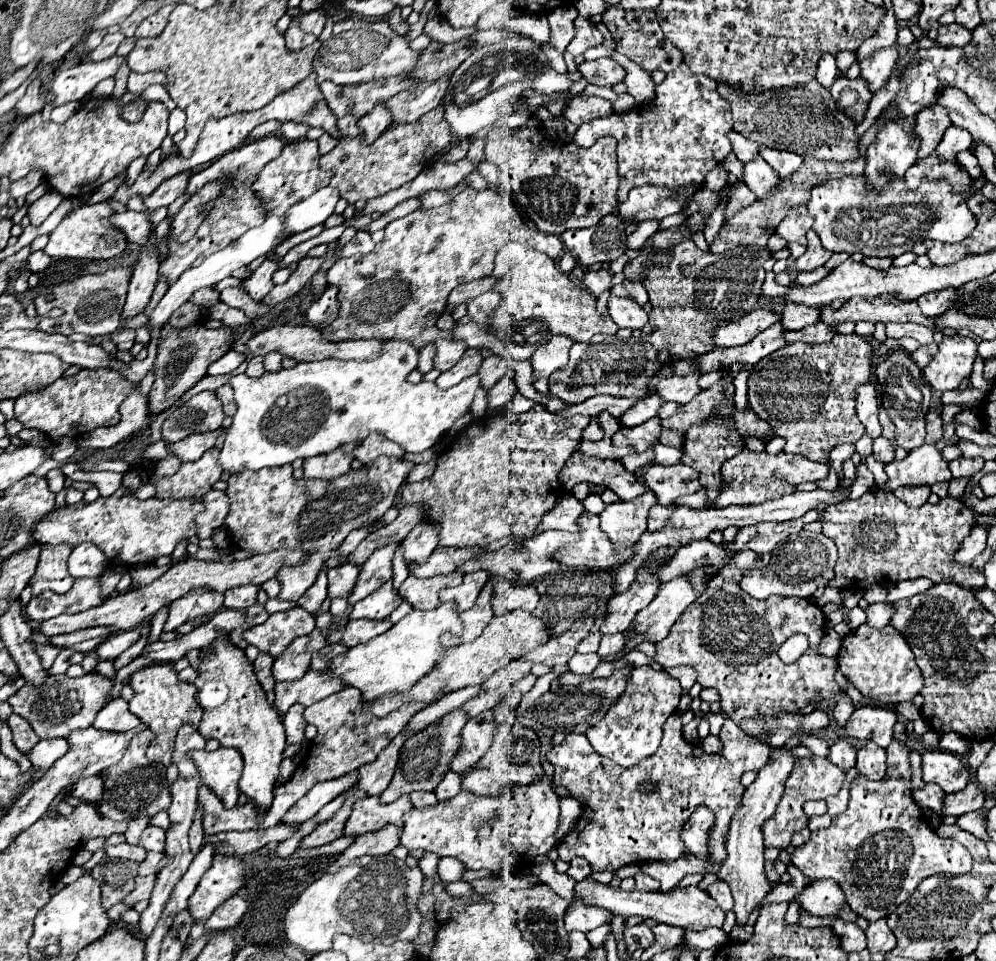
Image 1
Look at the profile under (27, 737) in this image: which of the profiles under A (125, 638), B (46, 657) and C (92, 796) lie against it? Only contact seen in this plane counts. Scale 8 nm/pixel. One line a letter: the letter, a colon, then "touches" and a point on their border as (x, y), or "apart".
A: apart
B: apart
C: apart

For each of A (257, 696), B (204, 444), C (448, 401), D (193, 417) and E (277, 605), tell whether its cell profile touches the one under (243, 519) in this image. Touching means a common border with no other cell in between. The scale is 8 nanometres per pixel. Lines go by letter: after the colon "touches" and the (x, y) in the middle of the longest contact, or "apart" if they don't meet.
A: apart
B: apart
C: touches (261, 467)
D: apart
E: touches (286, 600)

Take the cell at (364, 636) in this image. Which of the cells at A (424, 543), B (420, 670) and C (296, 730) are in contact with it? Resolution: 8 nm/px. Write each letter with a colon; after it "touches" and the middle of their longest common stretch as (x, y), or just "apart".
A: apart
B: touches (372, 638)
C: apart

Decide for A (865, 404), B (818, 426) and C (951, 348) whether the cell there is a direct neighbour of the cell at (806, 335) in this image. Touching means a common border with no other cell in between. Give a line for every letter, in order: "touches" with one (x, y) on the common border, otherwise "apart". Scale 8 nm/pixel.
A: apart
B: touches (813, 343)
C: apart

